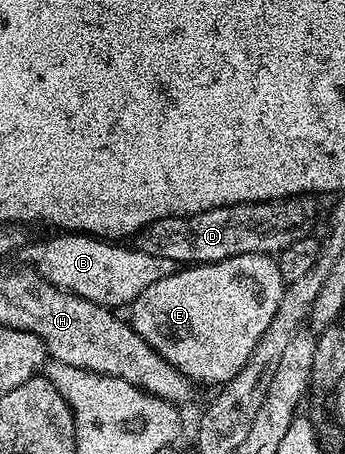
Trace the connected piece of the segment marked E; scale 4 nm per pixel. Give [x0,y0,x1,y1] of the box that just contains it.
[131,254,286,387]

